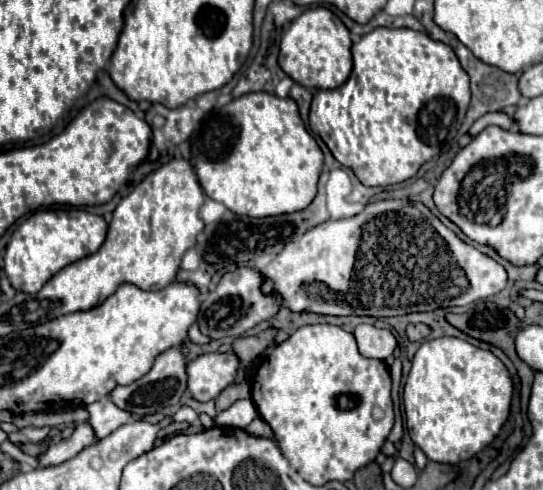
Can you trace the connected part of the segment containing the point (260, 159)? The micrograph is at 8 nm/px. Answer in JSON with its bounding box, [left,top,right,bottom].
[191,92,323,218]

